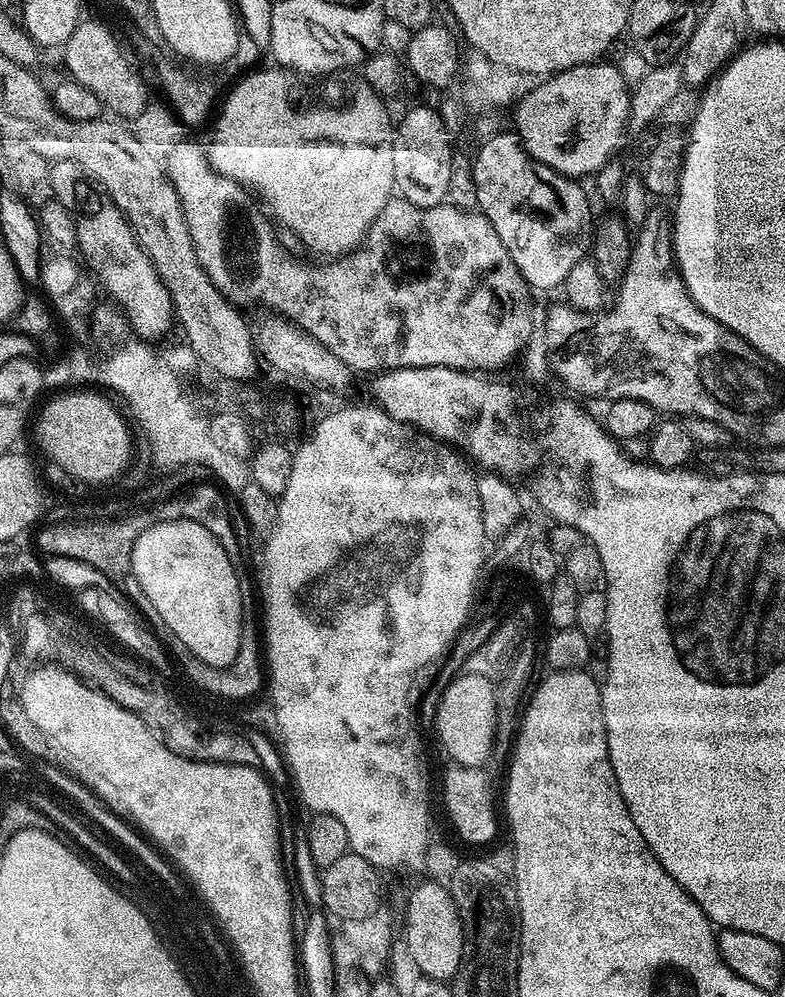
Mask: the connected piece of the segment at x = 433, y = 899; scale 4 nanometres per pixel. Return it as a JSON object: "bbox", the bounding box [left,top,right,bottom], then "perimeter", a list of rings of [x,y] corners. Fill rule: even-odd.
{"bbox":[405,885,464,981],"perimeter":[[[424,885],[424,888],[420,888],[415,894],[407,895],[406,902],[405,923],[408,926],[409,944],[412,946],[419,975],[451,981],[462,962],[464,949],[464,930],[456,923],[456,911],[451,906],[451,900],[440,888]]]}

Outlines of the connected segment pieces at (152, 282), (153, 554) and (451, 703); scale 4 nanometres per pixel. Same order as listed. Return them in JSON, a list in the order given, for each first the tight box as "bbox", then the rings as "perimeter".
[{"bbox":[50,161,174,342],"perimeter":[[[55,161],[52,164],[50,182],[53,197],[62,202],[62,206],[66,206],[72,216],[76,227],[76,248],[103,295],[105,292],[113,300],[111,303],[119,309],[128,321],[128,327],[139,339],[156,342],[159,336],[166,335],[168,327],[174,324],[172,299],[154,270],[152,259],[140,249],[132,228],[124,219],[124,213],[117,210],[107,196],[93,187],[74,162]]]},{"bbox":[130,520,243,667],"perimeter":[[[189,520],[152,524],[134,542],[130,572],[158,610],[158,618],[191,654],[211,667],[231,666],[242,638],[243,602],[239,593],[242,576],[217,536]]]},{"bbox":[436,673,498,768],"perimeter":[[[470,673],[457,675],[449,684],[452,685],[441,694],[440,705],[436,708],[436,732],[440,735],[441,746],[448,751],[447,759],[471,768],[487,765],[488,755],[492,752],[492,739],[497,739],[498,736],[495,690],[492,683],[477,673]]]}]

